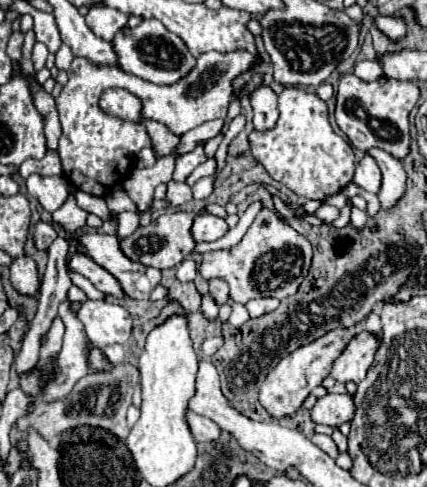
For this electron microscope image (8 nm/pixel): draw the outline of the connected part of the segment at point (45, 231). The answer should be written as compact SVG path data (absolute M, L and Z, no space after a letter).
M39 221L35 225L35 231L33 231L33 241L35 241L35 247L39 251L47 251L47 247L55 241L55 229L49 223Z

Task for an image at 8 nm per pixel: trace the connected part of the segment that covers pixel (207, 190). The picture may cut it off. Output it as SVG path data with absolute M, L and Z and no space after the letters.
M203 177L195 183L195 199L207 199L213 193L213 179L215 177Z

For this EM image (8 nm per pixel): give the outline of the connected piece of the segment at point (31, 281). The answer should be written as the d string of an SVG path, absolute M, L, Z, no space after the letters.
M19 257L11 263L11 283L19 293L39 295L39 281L37 281L37 265L31 257Z

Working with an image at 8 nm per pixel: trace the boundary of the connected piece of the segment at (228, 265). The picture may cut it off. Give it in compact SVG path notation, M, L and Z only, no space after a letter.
M261 209L239 245L223 251L203 253L199 273L203 279L225 279L231 289L231 299L245 305L255 297L285 299L289 295L295 295L301 281L307 277L309 265L311 243L293 227L289 227L275 211Z

